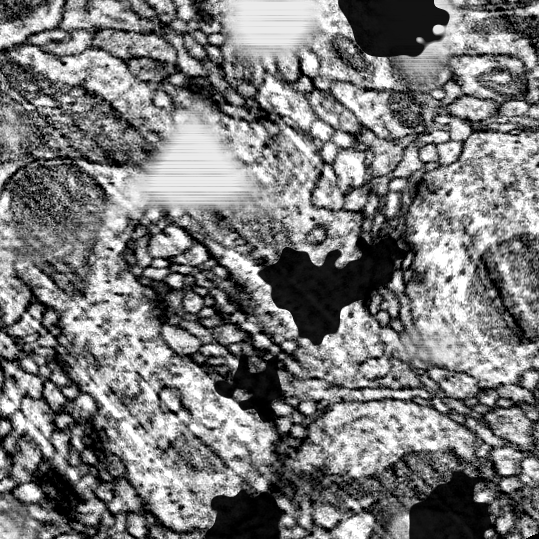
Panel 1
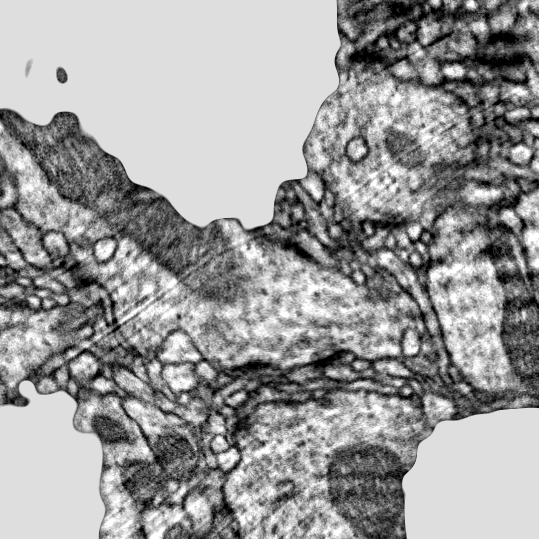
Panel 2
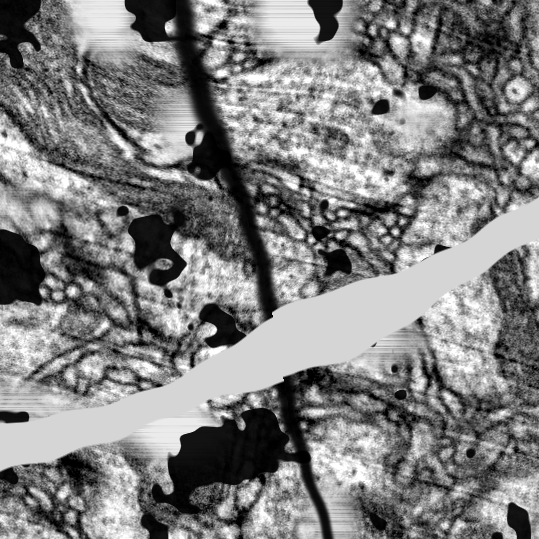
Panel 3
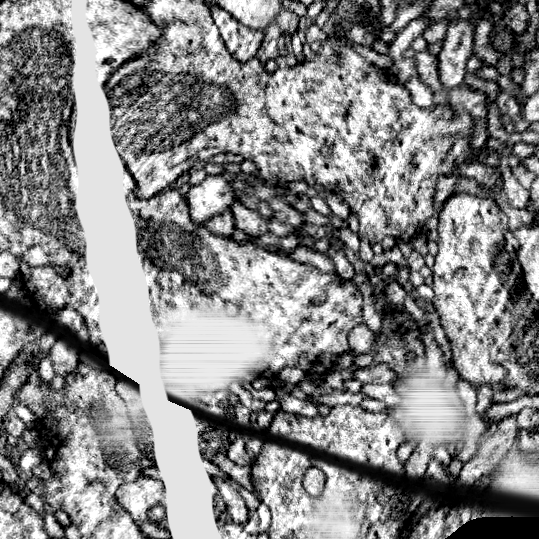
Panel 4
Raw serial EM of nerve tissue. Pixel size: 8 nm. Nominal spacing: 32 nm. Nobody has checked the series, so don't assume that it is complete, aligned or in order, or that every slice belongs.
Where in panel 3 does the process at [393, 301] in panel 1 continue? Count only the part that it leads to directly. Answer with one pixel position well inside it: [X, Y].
[311, 392]

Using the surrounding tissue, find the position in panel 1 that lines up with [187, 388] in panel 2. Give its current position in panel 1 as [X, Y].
[363, 172]

